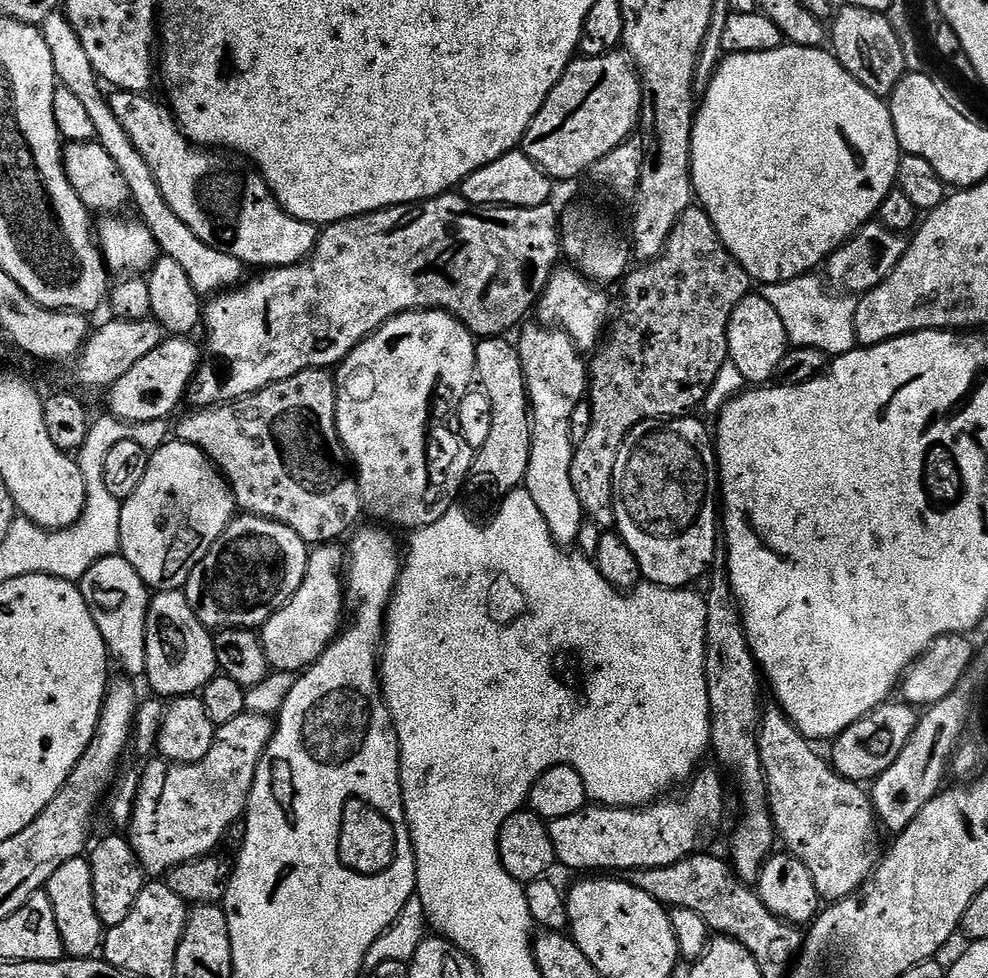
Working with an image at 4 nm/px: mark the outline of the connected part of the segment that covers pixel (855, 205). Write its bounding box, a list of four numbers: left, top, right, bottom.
[692,44,900,285]

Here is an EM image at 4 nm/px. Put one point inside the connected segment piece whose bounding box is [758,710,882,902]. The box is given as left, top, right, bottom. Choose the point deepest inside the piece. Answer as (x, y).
(827, 822)

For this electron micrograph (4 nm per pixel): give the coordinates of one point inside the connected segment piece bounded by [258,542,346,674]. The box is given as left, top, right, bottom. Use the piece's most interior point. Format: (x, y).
(300, 631)

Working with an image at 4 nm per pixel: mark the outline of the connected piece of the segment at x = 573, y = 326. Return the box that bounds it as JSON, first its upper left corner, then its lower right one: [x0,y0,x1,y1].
[538,267,608,354]

